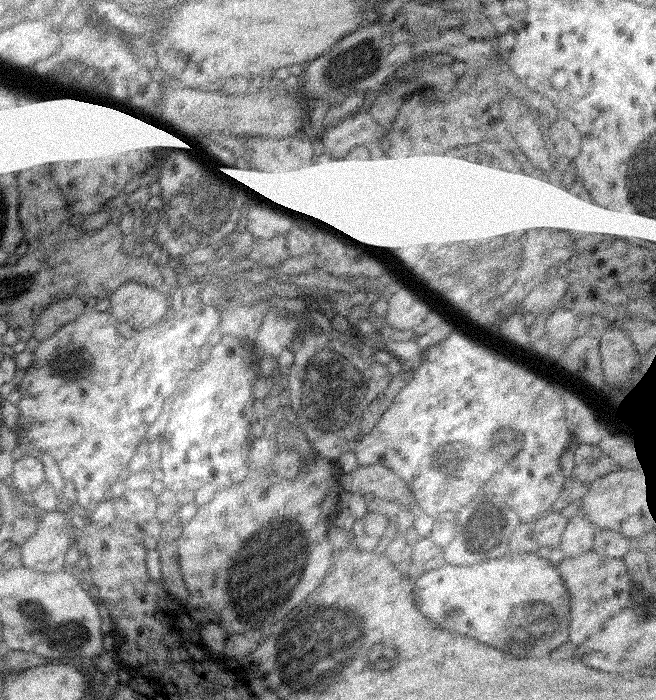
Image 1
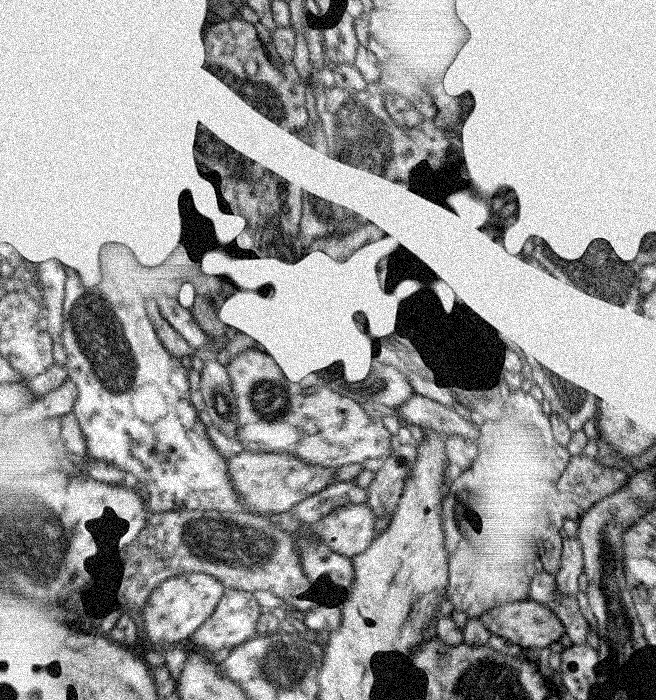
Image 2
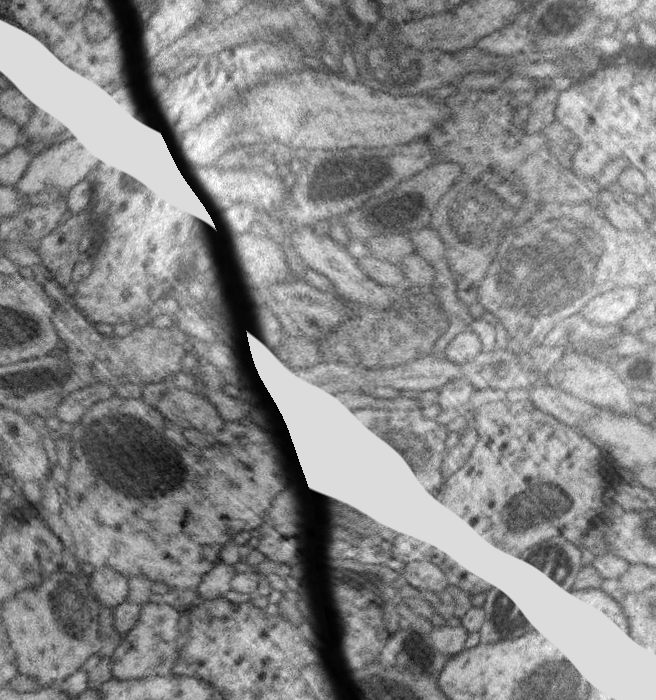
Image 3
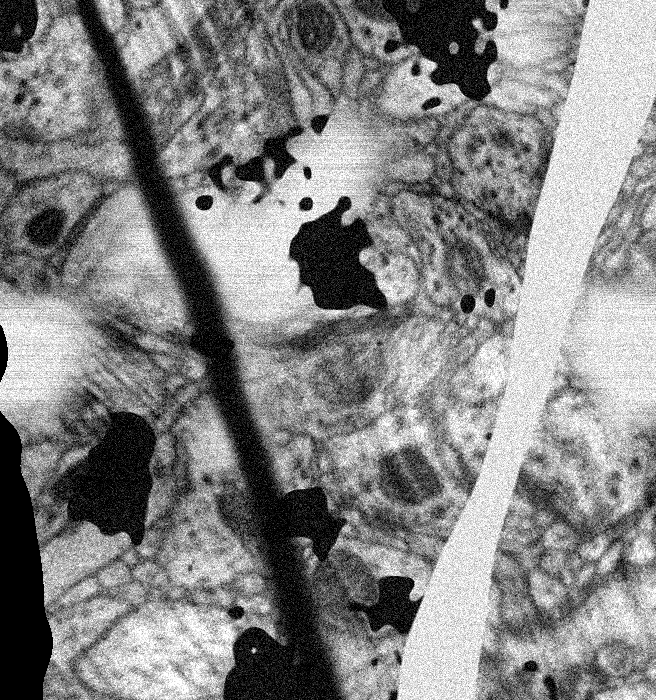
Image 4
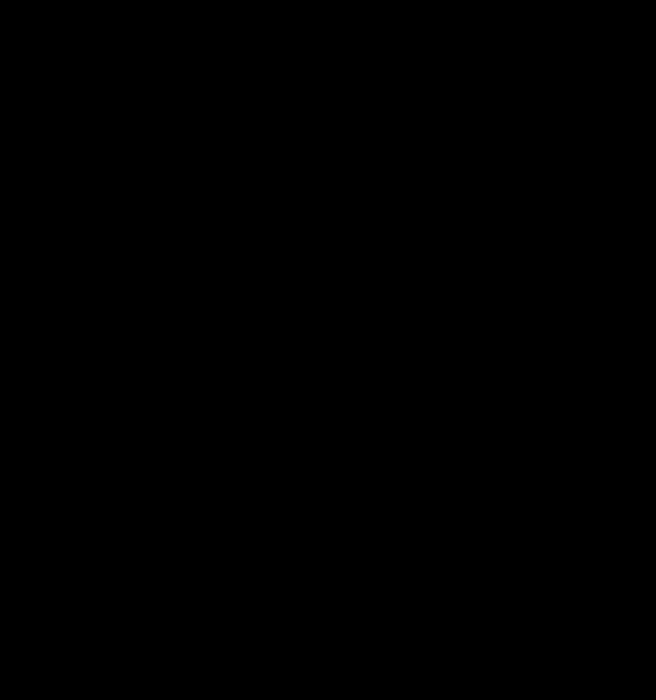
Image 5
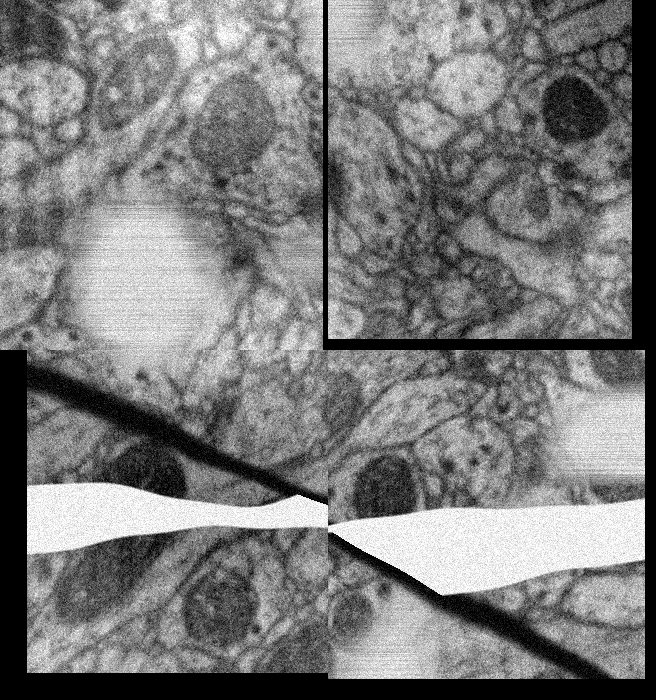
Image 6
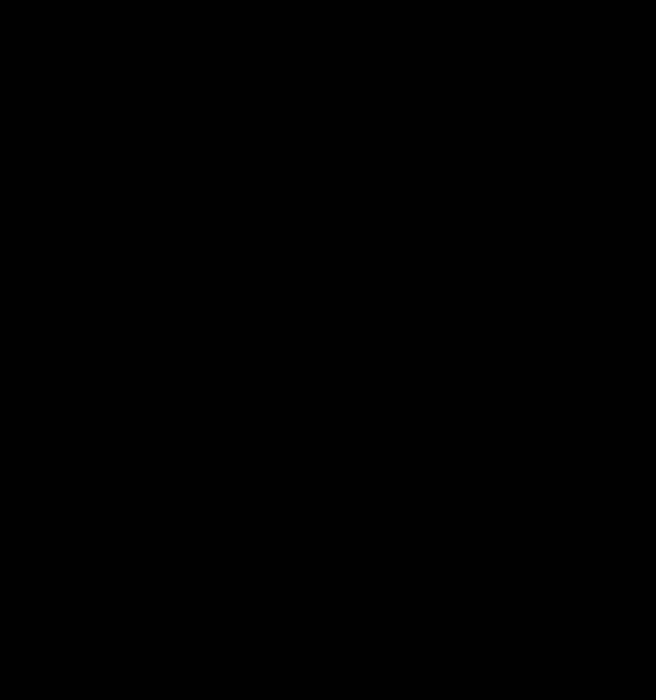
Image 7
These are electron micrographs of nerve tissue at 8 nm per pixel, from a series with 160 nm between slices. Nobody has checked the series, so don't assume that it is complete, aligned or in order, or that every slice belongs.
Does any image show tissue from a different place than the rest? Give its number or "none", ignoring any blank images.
2

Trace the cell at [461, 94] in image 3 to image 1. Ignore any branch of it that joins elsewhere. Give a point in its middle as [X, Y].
[427, 125]

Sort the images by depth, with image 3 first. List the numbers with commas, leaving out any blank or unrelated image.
3, 1, 4, 6

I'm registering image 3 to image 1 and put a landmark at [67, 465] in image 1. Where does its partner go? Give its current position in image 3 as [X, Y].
[154, 569]

